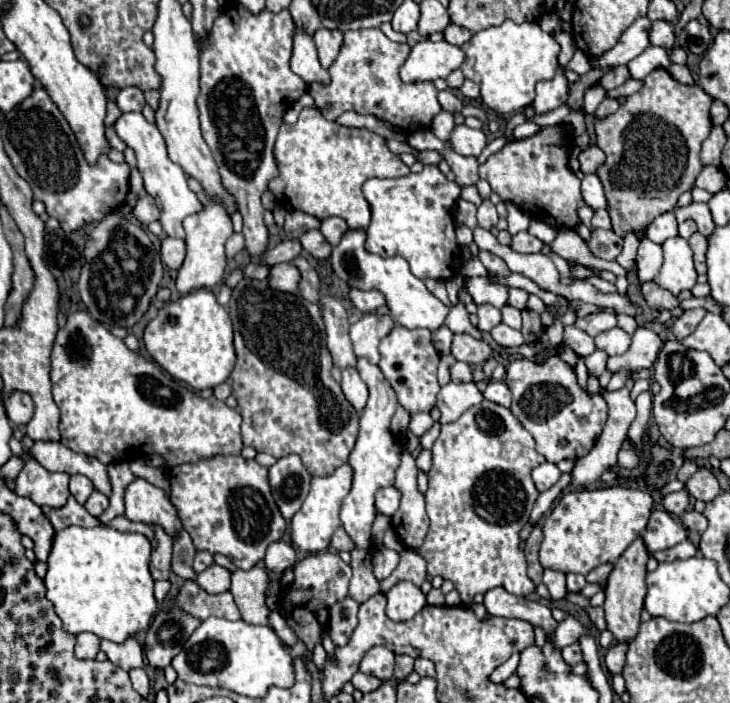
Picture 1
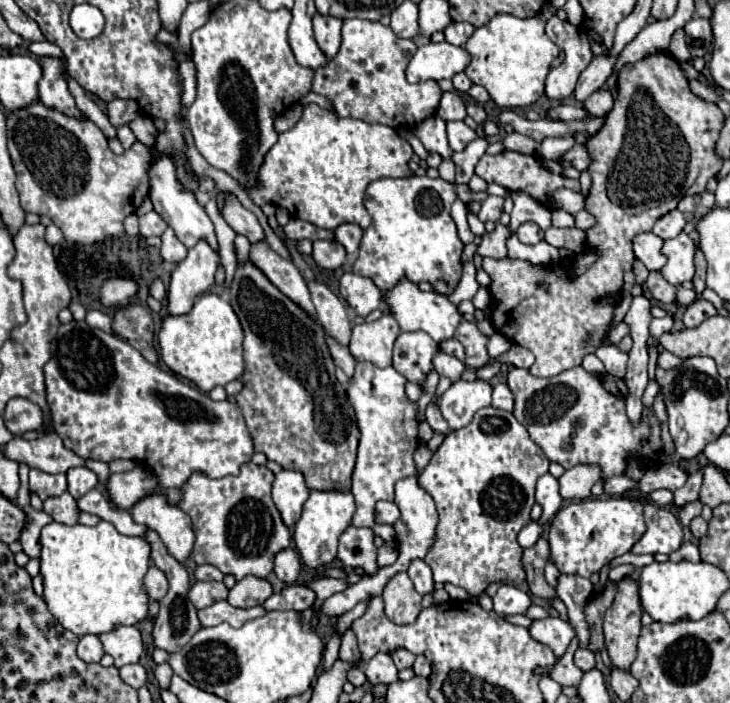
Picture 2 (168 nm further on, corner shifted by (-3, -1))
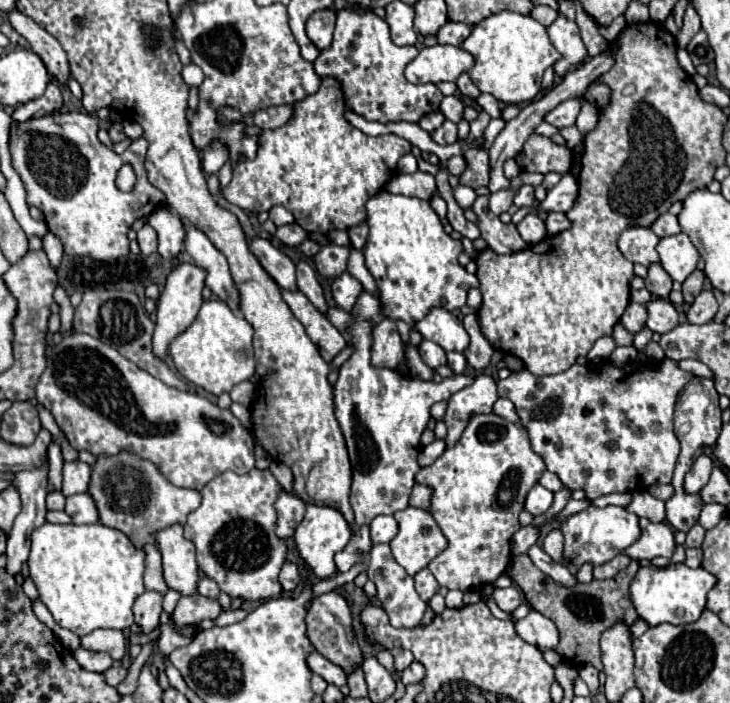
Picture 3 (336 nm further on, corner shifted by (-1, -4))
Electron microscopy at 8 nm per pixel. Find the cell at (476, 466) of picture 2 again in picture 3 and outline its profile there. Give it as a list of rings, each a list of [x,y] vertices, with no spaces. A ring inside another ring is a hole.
[[[475,414],[455,448],[445,450],[431,466],[419,470],[415,482],[433,486],[435,492],[431,498],[431,514],[449,540],[449,546],[429,564],[431,574],[441,586],[449,590],[483,588],[485,584],[493,584],[507,570],[511,562],[511,538],[521,528],[517,516],[523,510],[527,492],[537,484],[543,472],[545,462],[531,450],[527,430],[513,422],[507,422],[497,414]]]

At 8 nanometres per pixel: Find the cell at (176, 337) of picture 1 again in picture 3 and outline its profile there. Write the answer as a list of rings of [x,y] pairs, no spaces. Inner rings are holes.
[[[207,300],[203,302],[195,322],[171,342],[171,358],[179,376],[201,390],[219,396],[223,392],[229,392],[235,384],[251,380],[255,376],[251,338],[253,328],[241,314],[233,314],[221,300]]]

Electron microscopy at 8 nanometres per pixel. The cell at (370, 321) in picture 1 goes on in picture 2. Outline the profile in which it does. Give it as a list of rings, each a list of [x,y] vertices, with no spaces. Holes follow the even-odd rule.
[[[385,313],[373,323],[353,327],[349,351],[357,361],[371,361],[375,367],[391,365],[393,343],[399,335],[399,325],[391,313]]]

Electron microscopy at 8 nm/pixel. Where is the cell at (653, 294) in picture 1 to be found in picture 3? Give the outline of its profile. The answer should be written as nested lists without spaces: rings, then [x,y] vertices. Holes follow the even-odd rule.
[[[655,262],[653,266],[649,266],[645,286],[655,298],[667,298],[671,292],[671,276],[663,270],[663,266],[659,262]]]

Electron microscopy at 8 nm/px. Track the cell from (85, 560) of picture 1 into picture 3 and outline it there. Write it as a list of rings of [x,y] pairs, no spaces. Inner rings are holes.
[[[45,522],[31,534],[29,574],[39,590],[39,600],[47,606],[59,626],[75,632],[77,636],[85,636],[95,628],[127,630],[133,624],[133,602],[141,592],[145,592],[143,570],[145,552],[137,550],[123,532],[103,524],[77,526]]]

